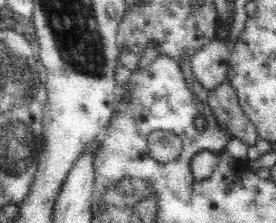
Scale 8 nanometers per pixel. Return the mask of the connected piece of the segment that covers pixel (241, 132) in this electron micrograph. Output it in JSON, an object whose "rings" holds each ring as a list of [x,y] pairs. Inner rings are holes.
{"rings":[[[226,79],[222,84],[215,86],[210,92],[206,103],[212,109],[220,127],[226,129],[232,138],[239,138],[248,146],[257,145],[258,131],[256,126],[246,117],[240,106],[236,90]]]}

